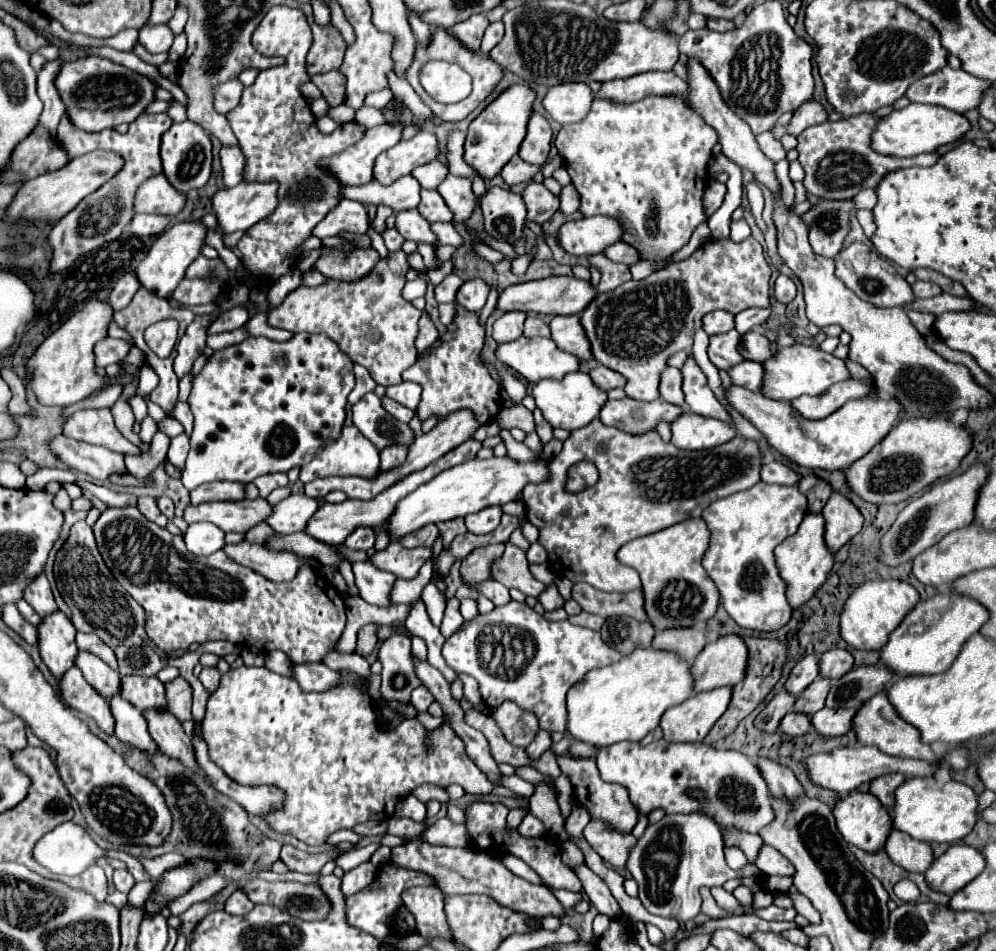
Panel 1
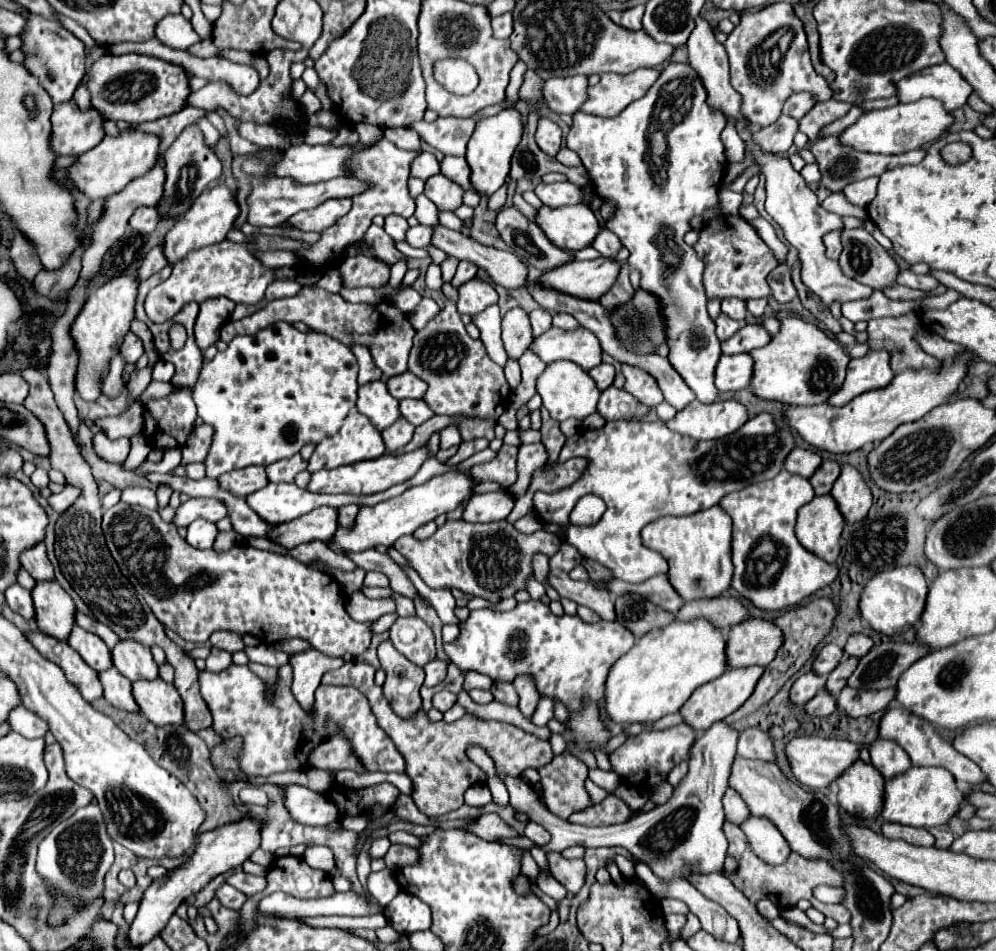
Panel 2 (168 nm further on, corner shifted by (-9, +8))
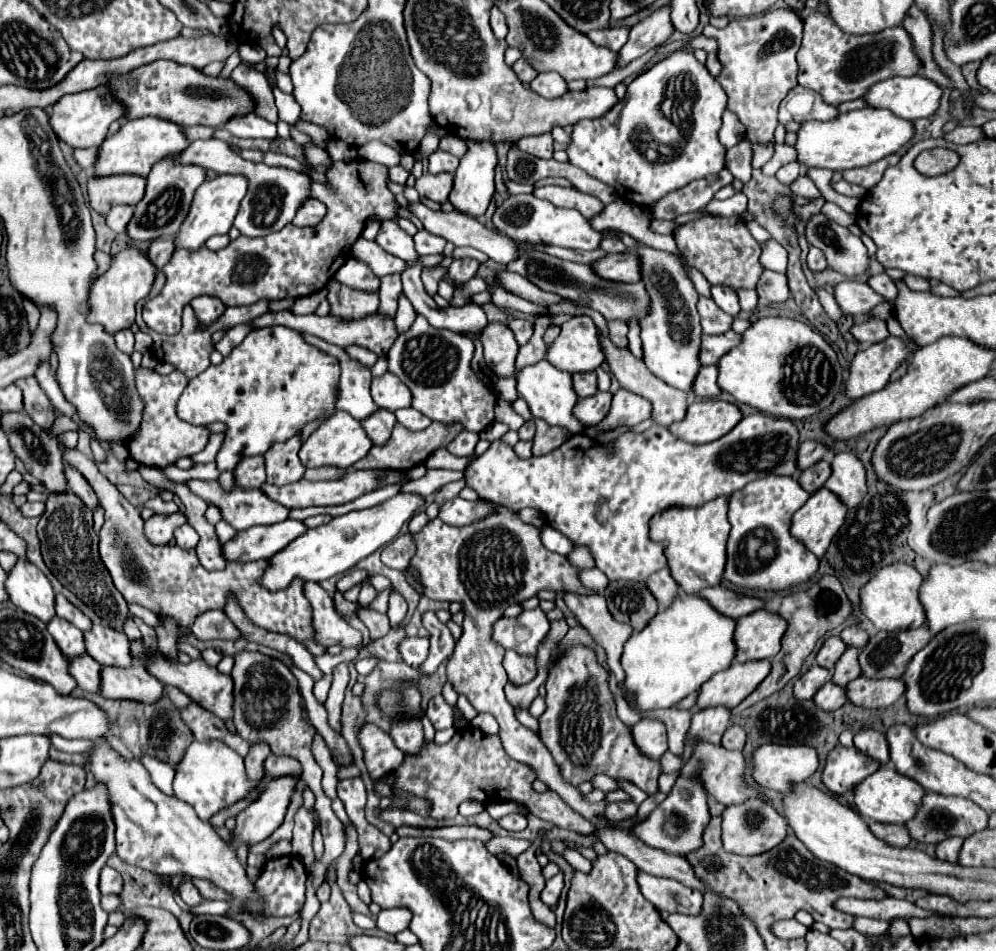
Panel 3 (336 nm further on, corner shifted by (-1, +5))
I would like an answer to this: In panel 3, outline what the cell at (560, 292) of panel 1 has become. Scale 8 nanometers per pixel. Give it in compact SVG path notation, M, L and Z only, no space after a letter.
M633 251L625 253L611 253L591 265L597 275L609 281L623 281L623 283L635 283L641 281L639 275L639 259L635 257Z

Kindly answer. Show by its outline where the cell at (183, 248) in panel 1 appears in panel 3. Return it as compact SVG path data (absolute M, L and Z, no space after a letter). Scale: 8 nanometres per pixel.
M217 175L215 179L205 181L205 183L197 189L195 199L193 199L193 203L191 203L189 217L183 221L181 231L177 233L177 239L175 239L177 249L179 249L179 247L185 247L185 249L195 251L195 249L203 247L203 243L205 243L209 237L229 233L229 229L233 227L235 213L237 213L237 209L239 209L241 199L245 197L245 193L247 193L247 177L243 177L243 175Z

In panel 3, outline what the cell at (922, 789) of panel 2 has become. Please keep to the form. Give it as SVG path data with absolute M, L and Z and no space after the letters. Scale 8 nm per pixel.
M883 765L879 771L863 779L853 787L853 799L851 803L857 807L857 813L861 817L879 821L879 823L899 823L905 825L909 819L913 819L915 811L921 807L921 797L925 789L911 781L909 777L897 773L891 765Z

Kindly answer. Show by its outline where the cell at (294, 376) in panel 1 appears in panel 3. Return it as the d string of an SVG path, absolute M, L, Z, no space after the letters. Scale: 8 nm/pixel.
M265 327L251 331L221 365L207 367L201 375L189 381L177 403L177 417L191 425L209 425L213 421L227 423L223 447L217 455L219 471L233 471L237 463L247 455L265 455L275 441L287 441L309 421L317 417L329 417L335 413L335 391L339 379L339 363L321 349L305 343L299 331L289 327Z

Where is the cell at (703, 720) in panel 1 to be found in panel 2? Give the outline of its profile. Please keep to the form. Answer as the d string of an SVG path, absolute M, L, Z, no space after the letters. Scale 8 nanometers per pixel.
M749 666L749 668L737 668L737 670L727 670L725 674L721 674L719 678L707 682L705 686L699 686L691 698L683 704L683 708L679 710L679 714L683 716L685 724L691 726L697 732L707 730L709 726L713 726L715 722L727 718L731 712L735 712L753 692L757 680L761 678L763 668L761 666Z

